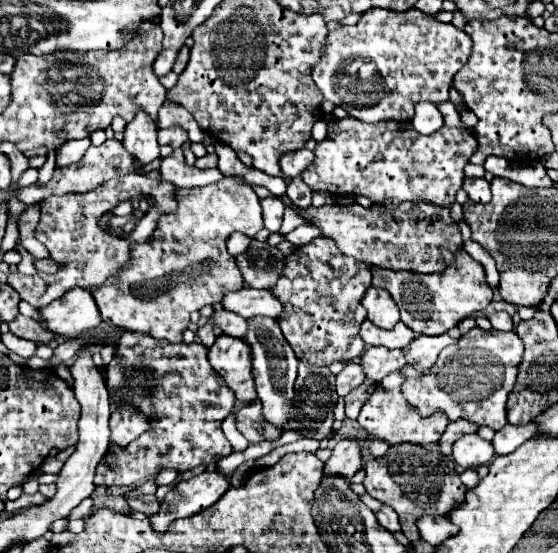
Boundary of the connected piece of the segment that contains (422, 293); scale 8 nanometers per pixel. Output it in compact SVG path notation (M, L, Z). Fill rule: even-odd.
M464 249L458 251L454 263L438 275L418 275L414 271L390 271L370 267L372 285L390 291L390 297L400 309L400 321L416 335L442 335L456 327L462 319L480 313L492 301L492 289L486 283L484 267L474 261Z

